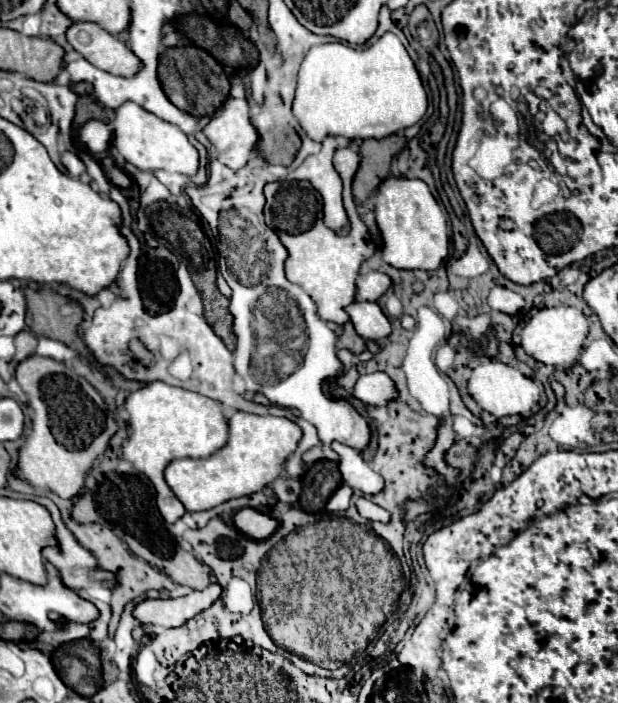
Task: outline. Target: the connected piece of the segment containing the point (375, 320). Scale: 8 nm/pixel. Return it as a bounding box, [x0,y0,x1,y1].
[346,302,390,340]

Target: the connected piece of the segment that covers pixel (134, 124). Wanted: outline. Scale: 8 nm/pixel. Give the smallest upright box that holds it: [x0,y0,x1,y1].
[114,102,198,176]

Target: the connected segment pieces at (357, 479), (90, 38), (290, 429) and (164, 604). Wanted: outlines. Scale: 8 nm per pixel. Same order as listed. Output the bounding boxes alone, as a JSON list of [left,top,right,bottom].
[[332,442,384,494],[68,22,142,78],[166,412,302,512],[134,582,224,628]]

